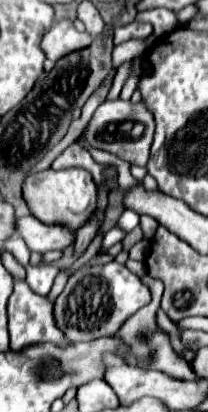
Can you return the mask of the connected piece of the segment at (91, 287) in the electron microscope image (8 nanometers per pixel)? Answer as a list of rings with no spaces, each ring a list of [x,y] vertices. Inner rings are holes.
[[[110,262],[102,266],[82,266],[68,278],[66,288],[56,298],[56,322],[74,342],[86,342],[110,336],[120,324],[150,300],[150,290],[124,264]]]

